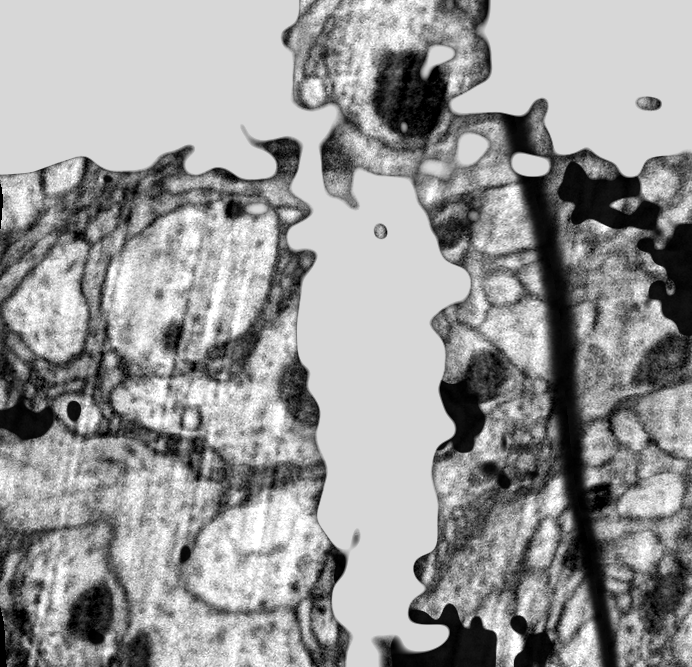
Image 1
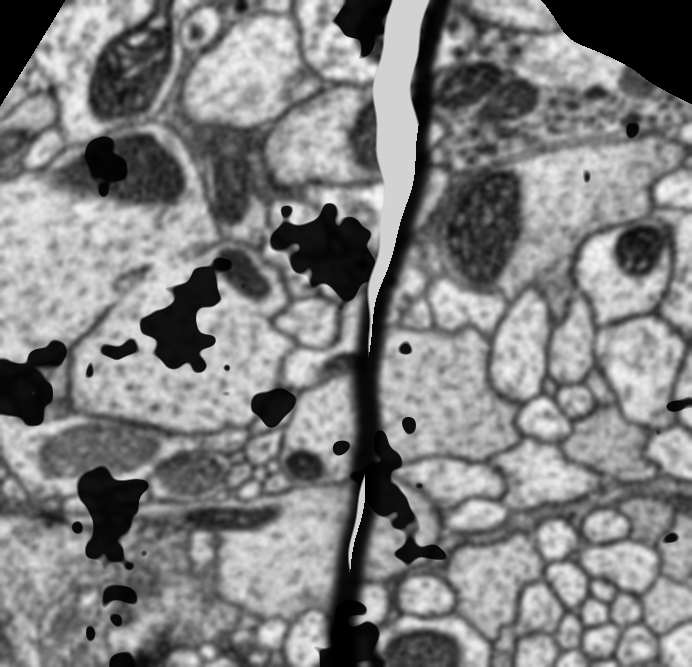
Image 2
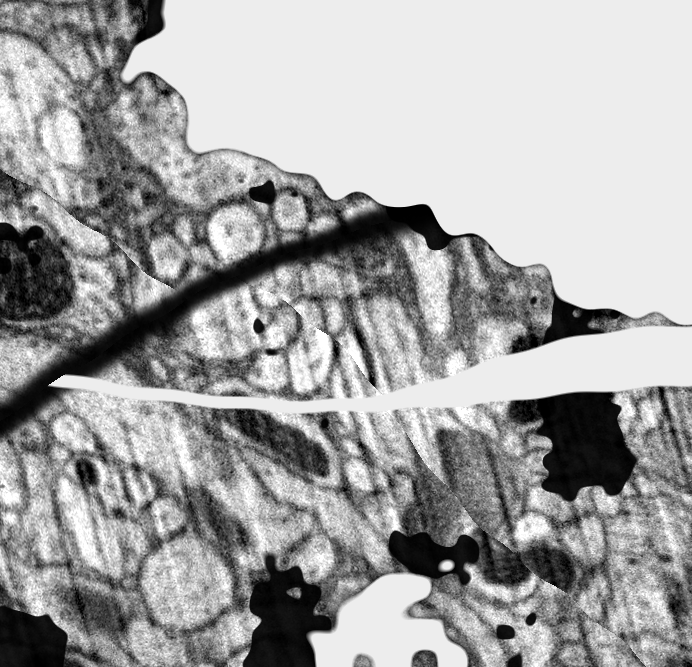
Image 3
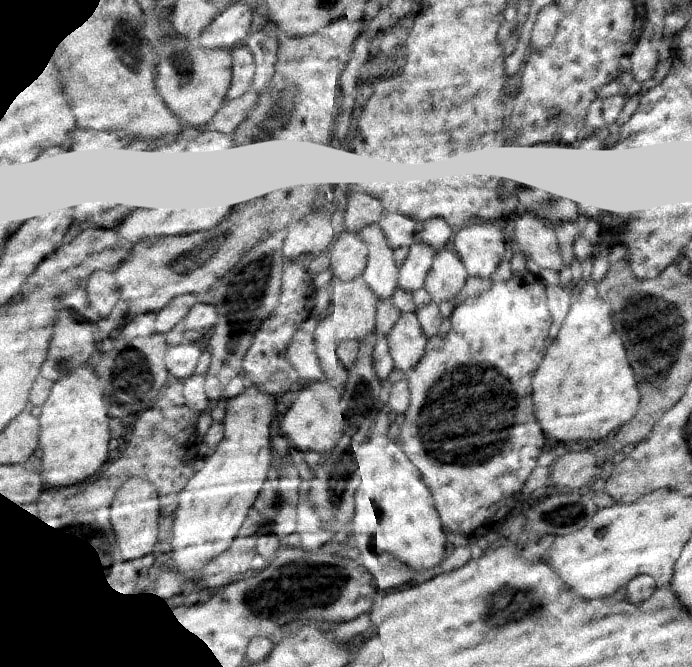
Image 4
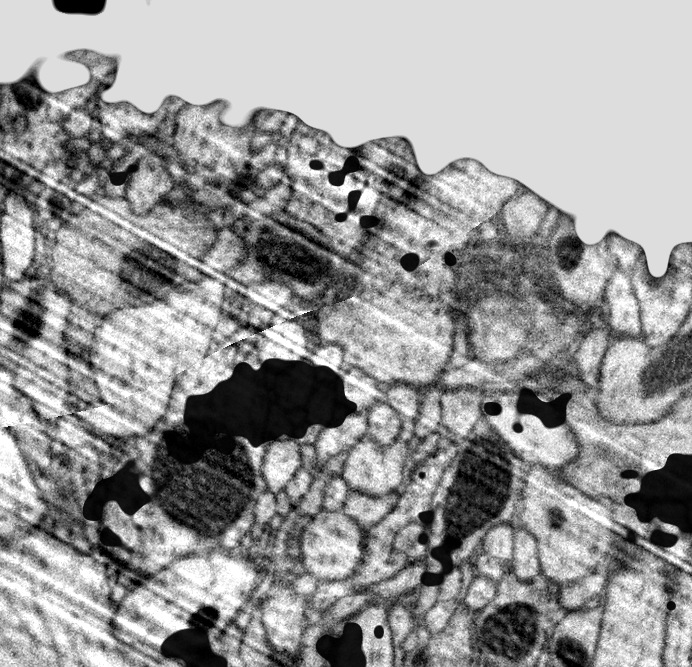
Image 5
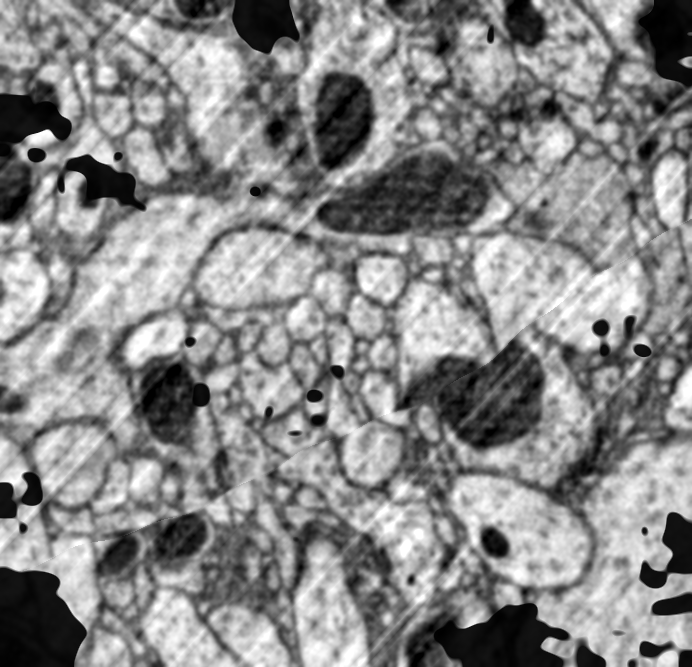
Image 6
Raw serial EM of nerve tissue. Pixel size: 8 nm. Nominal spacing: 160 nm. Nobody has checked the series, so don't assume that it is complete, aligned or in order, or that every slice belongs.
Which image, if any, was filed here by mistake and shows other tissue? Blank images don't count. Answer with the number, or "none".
2

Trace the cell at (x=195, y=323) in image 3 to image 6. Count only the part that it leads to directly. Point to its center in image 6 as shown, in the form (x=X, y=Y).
(x=271, y=392)

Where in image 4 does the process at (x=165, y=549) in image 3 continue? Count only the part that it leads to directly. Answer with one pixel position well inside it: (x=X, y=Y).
(x=314, y=78)

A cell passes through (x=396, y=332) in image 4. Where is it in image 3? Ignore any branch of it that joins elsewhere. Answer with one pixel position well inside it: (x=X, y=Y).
(x=231, y=230)

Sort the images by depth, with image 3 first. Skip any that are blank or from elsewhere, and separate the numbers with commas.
3, 1, 6, 5, 4

